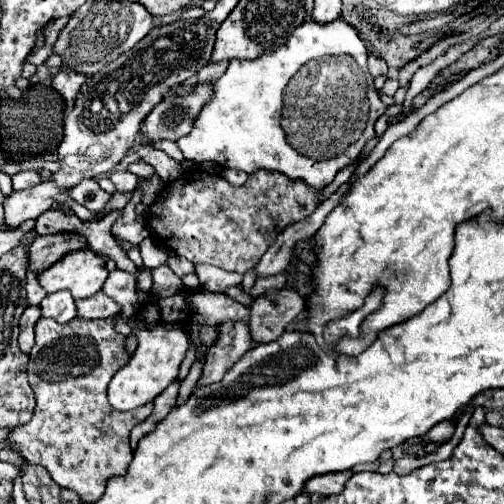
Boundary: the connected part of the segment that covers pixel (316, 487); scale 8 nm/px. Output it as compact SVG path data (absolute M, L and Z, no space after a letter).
M334 472L328 476L314 476L314 480L306 482L306 488L302 490L304 494L324 494L324 496L332 496L336 492L340 492L346 484L346 480L352 476L352 472Z

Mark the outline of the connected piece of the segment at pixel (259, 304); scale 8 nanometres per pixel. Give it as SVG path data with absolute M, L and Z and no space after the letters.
M296 290L268 292L254 300L250 306L248 328L252 332L252 342L274 342L284 328L304 310L306 302Z

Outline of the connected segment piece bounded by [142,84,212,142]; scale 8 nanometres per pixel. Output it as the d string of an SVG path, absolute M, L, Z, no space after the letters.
M196 84L186 96L166 96L144 120L142 134L150 142L178 140L190 132L200 108L210 100L212 84Z

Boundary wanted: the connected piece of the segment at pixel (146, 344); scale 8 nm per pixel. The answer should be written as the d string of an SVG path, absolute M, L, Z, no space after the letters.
M160 326L152 332L142 330L136 336L140 344L134 356L126 362L126 366L122 366L114 374L114 378L108 384L108 402L114 410L134 410L138 406L152 402L158 394L162 394L164 388L168 388L168 384L176 380L180 362L184 360L186 350L188 350L188 336L180 328L166 330Z

